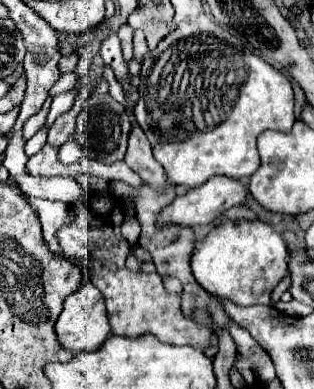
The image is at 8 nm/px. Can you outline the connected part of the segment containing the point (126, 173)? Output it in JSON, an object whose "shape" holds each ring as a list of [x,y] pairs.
{"shape":[[[117,161],[117,163],[105,165],[105,169],[103,169],[103,177],[105,177],[107,181],[111,181],[111,179],[119,179],[119,181],[127,183],[127,185],[133,187],[133,189],[143,187],[141,177],[139,177],[139,175],[125,163],[125,161]]]}

